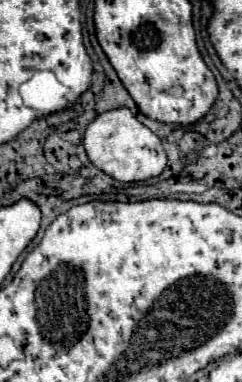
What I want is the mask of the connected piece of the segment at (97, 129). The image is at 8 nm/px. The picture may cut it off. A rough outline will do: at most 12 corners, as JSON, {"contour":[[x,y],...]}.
{"contour":[[128,107],[100,113],[82,145],[124,183],[166,167],[162,141]]}

